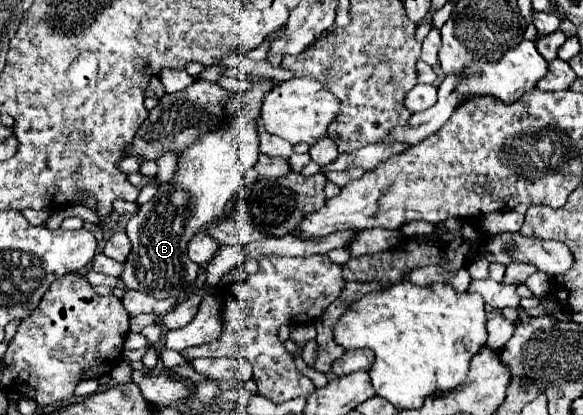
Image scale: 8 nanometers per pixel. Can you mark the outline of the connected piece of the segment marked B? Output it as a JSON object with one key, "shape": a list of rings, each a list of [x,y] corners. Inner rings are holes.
{"shape":[[[247,74],[247,82],[251,82],[253,86],[249,90],[237,92],[235,100],[229,102],[229,112],[233,114],[231,122],[225,124],[221,130],[215,130],[211,134],[205,134],[197,144],[193,144],[191,148],[187,148],[181,156],[179,156],[179,170],[173,178],[171,184],[159,184],[157,194],[139,208],[139,212],[127,222],[127,236],[131,240],[131,254],[125,260],[125,272],[121,274],[121,280],[125,282],[125,286],[129,290],[139,290],[145,292],[153,298],[179,298],[187,286],[197,278],[199,274],[199,264],[191,262],[187,258],[187,244],[191,242],[191,238],[195,234],[199,234],[201,230],[207,230],[209,224],[217,222],[227,208],[227,202],[241,190],[243,186],[243,174],[257,162],[259,156],[259,140],[257,140],[257,116],[261,110],[261,100],[263,94],[269,90],[271,82],[269,80],[261,80],[257,76]]]}

